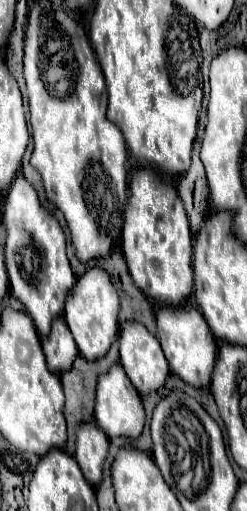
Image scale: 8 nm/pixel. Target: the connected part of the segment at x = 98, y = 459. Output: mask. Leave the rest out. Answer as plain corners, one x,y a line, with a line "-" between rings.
83,423
77,427
75,459
83,471
83,477
93,487
101,483
107,451
109,451
109,439
95,423

